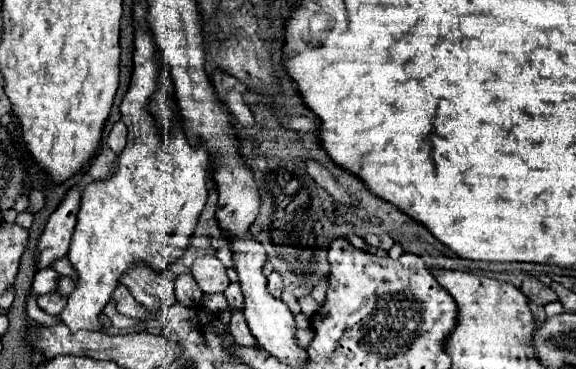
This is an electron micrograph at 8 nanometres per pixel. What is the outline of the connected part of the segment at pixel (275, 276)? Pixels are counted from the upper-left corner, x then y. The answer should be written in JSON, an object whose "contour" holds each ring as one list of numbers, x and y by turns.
{"contour":[[272,272,272,274,268,276,268,292,270,292,272,296,280,298,280,294,282,294,282,278,280,278,278,272]]}

